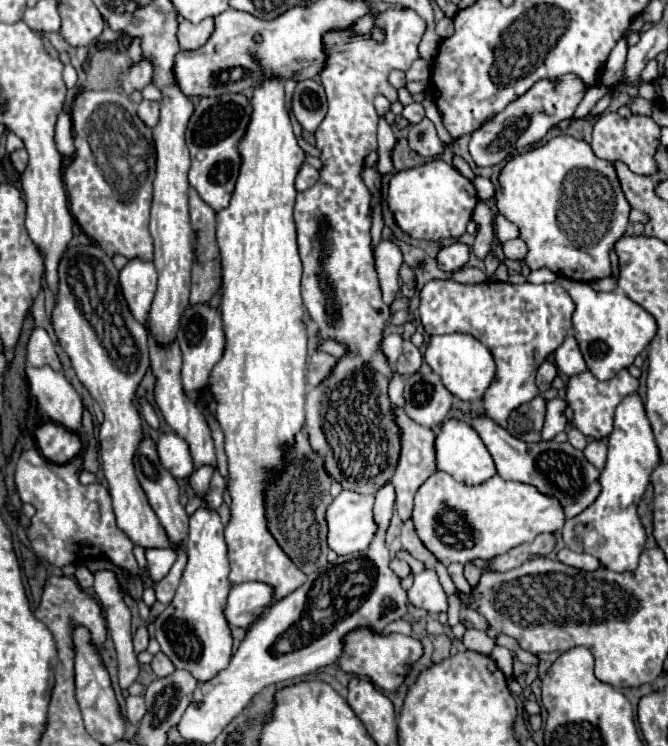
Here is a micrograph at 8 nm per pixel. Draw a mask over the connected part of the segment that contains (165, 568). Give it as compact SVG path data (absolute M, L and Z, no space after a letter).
M167 548L167 550L145 550L145 554L147 554L149 574L151 574L153 582L161 580L169 572L171 564L175 562L175 550L171 550L171 548Z

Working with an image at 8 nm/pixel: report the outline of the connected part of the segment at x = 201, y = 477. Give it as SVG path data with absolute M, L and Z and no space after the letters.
M203 466L203 468L195 470L195 472L191 474L191 478L189 478L191 488L193 488L197 494L203 494L203 492L207 490L207 486L209 486L211 474L213 474L213 468L209 468L209 466Z

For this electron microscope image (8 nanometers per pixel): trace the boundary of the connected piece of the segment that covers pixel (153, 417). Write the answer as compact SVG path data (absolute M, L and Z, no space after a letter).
M144 398L138 400L140 405L140 413L143 419L154 429L158 429L160 422L154 407Z

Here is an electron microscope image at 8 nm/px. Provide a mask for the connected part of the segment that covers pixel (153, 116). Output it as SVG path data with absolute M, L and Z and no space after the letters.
M143 100L143 102L139 104L139 108L137 108L137 114L139 114L139 118L141 118L149 128L153 128L153 126L157 124L157 120L159 120L159 102Z

